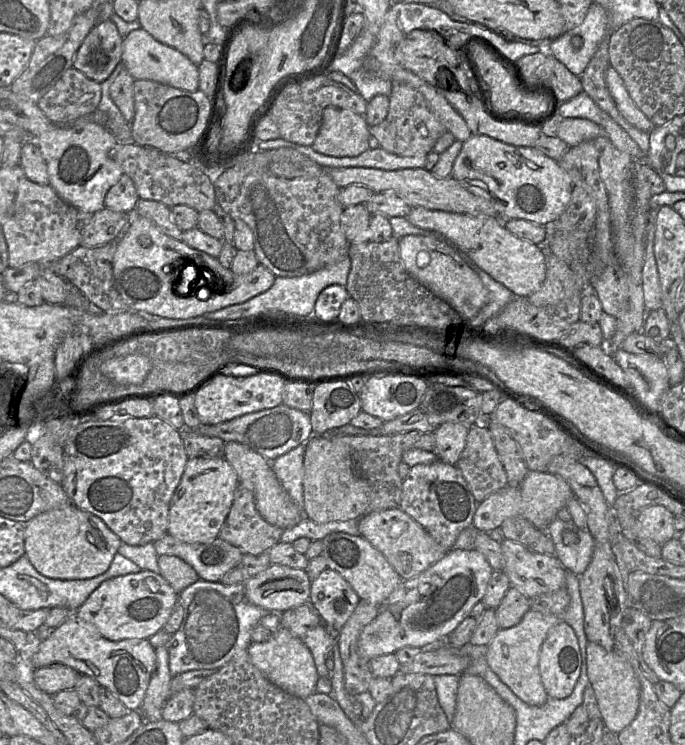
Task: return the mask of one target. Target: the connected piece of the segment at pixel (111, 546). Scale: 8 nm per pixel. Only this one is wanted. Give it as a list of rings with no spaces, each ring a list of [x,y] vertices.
[[[73,503],[43,512],[25,524],[25,555],[34,568],[48,578],[90,579],[108,570],[122,541],[98,516],[79,509]]]

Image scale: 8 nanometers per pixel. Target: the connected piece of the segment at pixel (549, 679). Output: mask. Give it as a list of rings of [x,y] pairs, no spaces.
[[[564,620],[548,632],[539,655],[543,686],[551,698],[569,697],[581,674],[582,655],[577,635]]]

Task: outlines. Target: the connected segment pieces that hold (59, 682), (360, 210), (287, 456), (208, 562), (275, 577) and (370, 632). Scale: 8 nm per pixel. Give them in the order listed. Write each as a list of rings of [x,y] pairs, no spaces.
[[[52,663],[35,669],[33,677],[40,690],[53,696],[60,691],[73,690],[80,675],[69,666]]]
[[[365,204],[345,207],[341,216],[341,225],[350,244],[371,241],[371,213]]]
[[[307,443],[300,444],[271,462],[271,467],[292,501],[303,512],[304,454]]]
[[[170,534],[154,542],[158,556],[177,556],[188,563],[196,571],[201,580],[220,582],[231,569],[238,567],[242,551],[217,537],[206,544],[187,544]]]
[[[271,564],[244,582],[249,602],[281,614],[309,601],[311,581],[305,570]]]
[[[453,548],[418,576],[402,580],[377,616],[362,630],[358,639],[360,657],[369,661],[394,654],[403,647],[427,649],[445,642],[473,606],[483,599],[493,571],[476,549]]]

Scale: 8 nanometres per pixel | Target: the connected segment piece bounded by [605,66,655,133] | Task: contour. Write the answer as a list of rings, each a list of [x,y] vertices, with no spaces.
[[[612,66],[606,70],[605,80],[607,88],[623,117],[637,129],[650,133],[655,125],[637,107],[625,86],[624,80]]]

